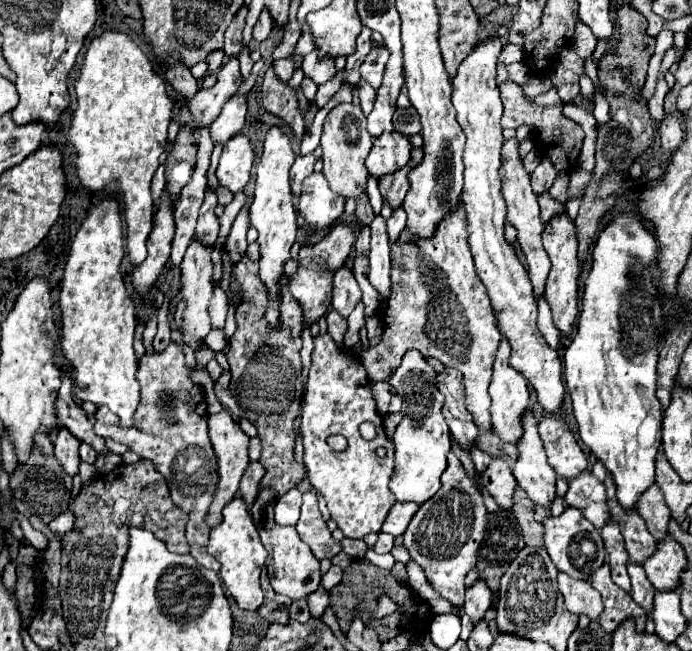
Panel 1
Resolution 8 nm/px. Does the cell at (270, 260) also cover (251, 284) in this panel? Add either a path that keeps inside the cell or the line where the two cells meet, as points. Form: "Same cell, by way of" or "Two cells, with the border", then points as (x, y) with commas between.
Two cells, with the border (258, 260), (258, 275), (261, 277), (262, 283), (265, 283), (266, 291), (268, 291), (268, 308), (265, 312), (266, 321)

